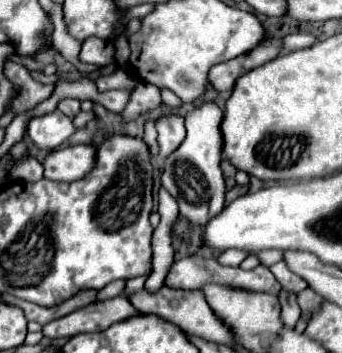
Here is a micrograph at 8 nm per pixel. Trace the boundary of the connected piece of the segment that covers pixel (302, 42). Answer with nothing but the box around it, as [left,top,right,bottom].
[282,34,316,52]

